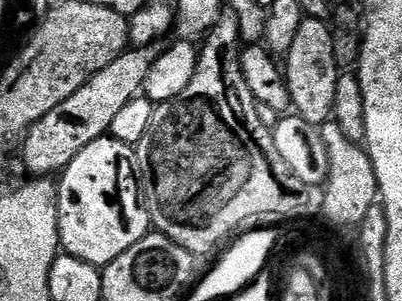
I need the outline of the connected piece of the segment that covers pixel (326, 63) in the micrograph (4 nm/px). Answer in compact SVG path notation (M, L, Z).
M304 18L293 45L287 51L285 62L285 78L294 114L316 125L328 122L333 115L333 97L337 95L337 81L341 74L333 53L331 27L324 20Z

